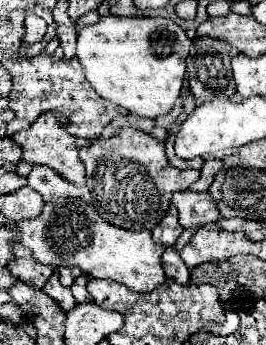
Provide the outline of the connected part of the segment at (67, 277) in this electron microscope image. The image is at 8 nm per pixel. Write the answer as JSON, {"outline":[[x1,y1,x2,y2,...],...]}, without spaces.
{"outline":[[57,267,57,271,59,271,59,275,61,275,61,283,63,283,63,285,67,285,67,287,71,287,71,285,73,285,73,281,81,275,81,271,79,271,79,269]]}

